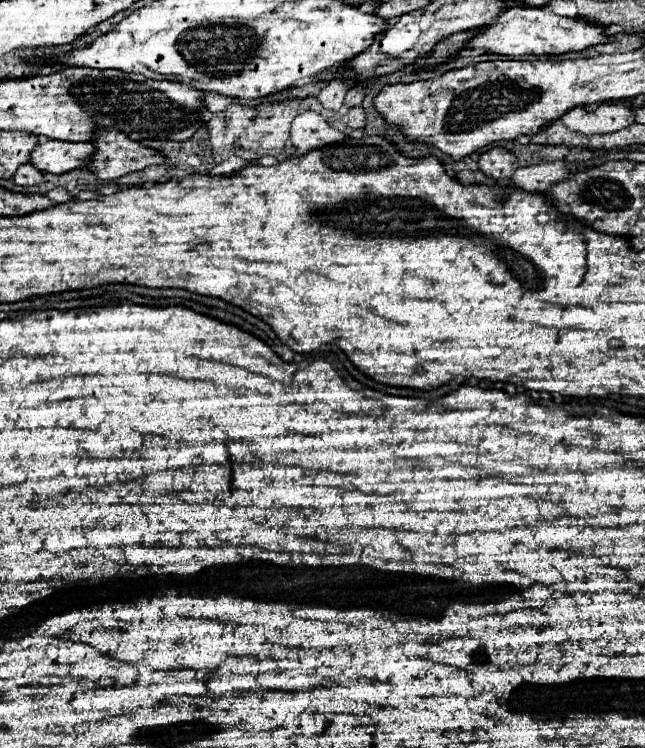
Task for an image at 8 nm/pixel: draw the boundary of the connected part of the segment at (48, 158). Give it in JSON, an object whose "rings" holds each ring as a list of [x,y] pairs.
{"rings":[[[46,140],[40,142],[32,154],[30,164],[36,166],[40,172],[64,174],[74,168],[82,168],[92,158],[94,146],[90,142],[60,142],[60,140]]]}

